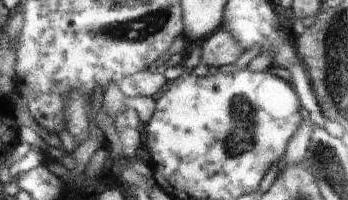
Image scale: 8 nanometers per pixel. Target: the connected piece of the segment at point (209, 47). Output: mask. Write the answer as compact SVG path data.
M216 30L216 33L202 40L201 62L210 65L232 65L236 63L245 49L226 30Z

